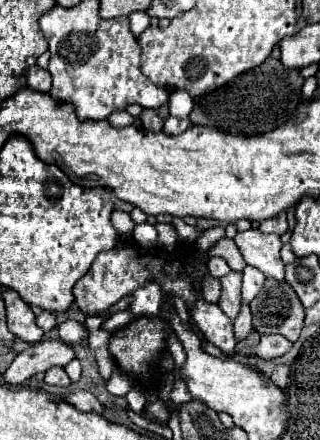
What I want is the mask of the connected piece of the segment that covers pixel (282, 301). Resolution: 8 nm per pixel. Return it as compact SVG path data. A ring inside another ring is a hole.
M266 278L262 290L256 294L256 298L250 302L252 308L252 326L260 334L282 334L290 342L296 342L304 324L304 306L298 302L296 292L282 280Z

